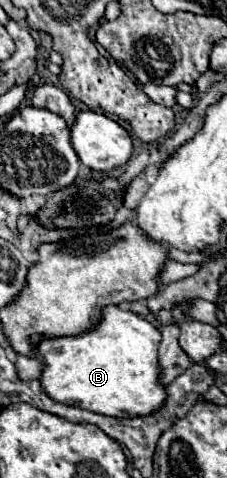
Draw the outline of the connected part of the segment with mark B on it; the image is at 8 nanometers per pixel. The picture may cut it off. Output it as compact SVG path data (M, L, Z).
M107 306L99 326L91 332L75 338L45 340L37 346L37 358L45 362L41 386L45 386L45 392L53 400L97 414L115 418L149 416L157 412L167 398L165 386L159 382L159 342L161 332L151 322L131 310Z

